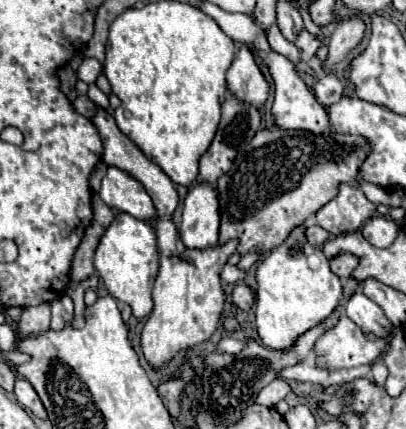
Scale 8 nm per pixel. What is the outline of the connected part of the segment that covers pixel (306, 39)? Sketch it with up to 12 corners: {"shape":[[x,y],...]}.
{"shape":[[305,30],[297,46],[305,62],[317,54],[321,42]]}

